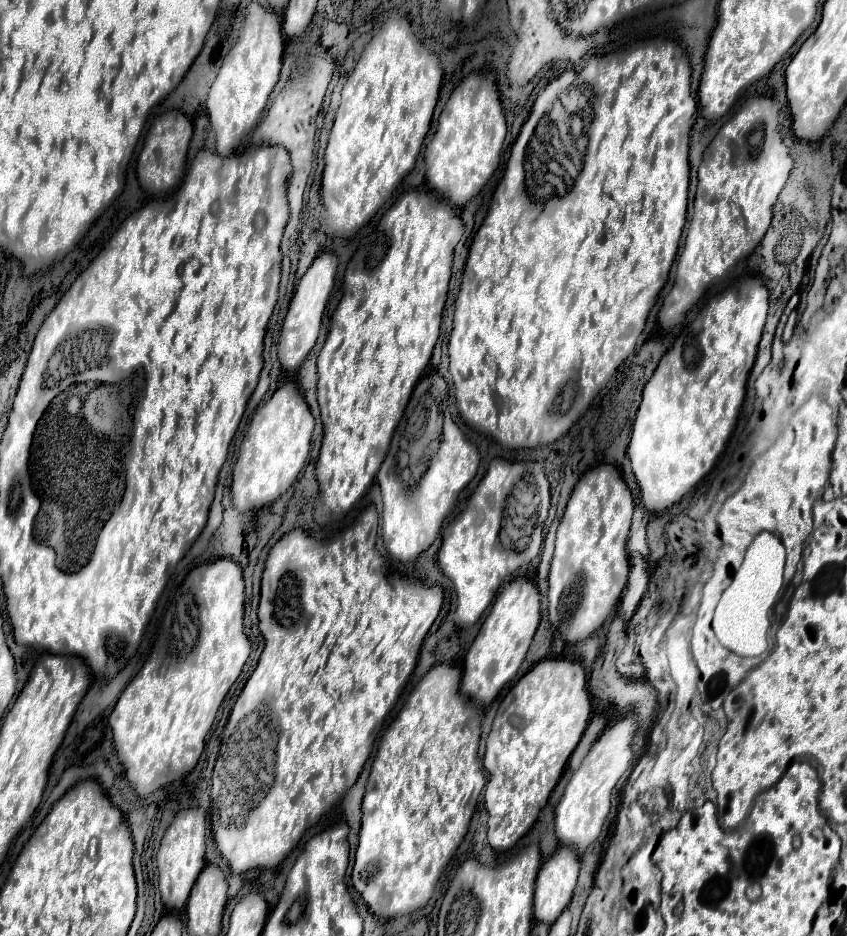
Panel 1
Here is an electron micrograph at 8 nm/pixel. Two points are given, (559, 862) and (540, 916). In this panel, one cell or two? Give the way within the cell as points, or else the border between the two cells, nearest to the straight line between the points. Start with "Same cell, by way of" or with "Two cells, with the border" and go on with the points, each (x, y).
Same cell, by way of (545, 911)

